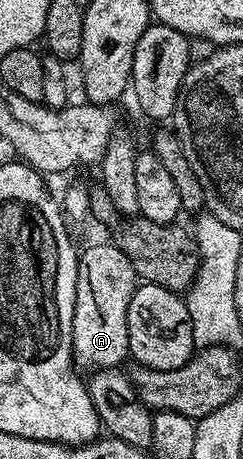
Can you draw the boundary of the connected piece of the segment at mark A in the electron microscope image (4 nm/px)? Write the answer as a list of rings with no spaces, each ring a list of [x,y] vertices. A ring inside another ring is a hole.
[[[115,242],[96,243],[81,250],[76,264],[76,300],[74,301],[74,321],[72,322],[72,358],[77,368],[99,369],[120,367],[128,353],[128,310],[132,294],[136,292],[138,276],[134,265]]]

